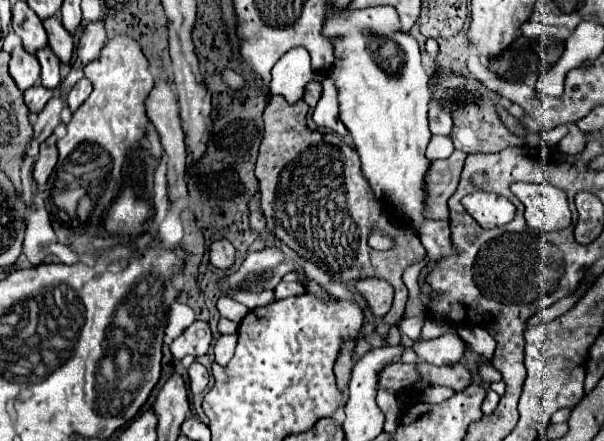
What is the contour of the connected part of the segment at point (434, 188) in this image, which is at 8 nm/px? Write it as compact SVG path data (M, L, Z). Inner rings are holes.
M455 150L449 158L433 160L429 164L429 172L425 176L425 208L423 208L425 218L429 220L449 218L447 200L453 196L459 184L459 174L463 170L465 156L467 156L465 152Z

